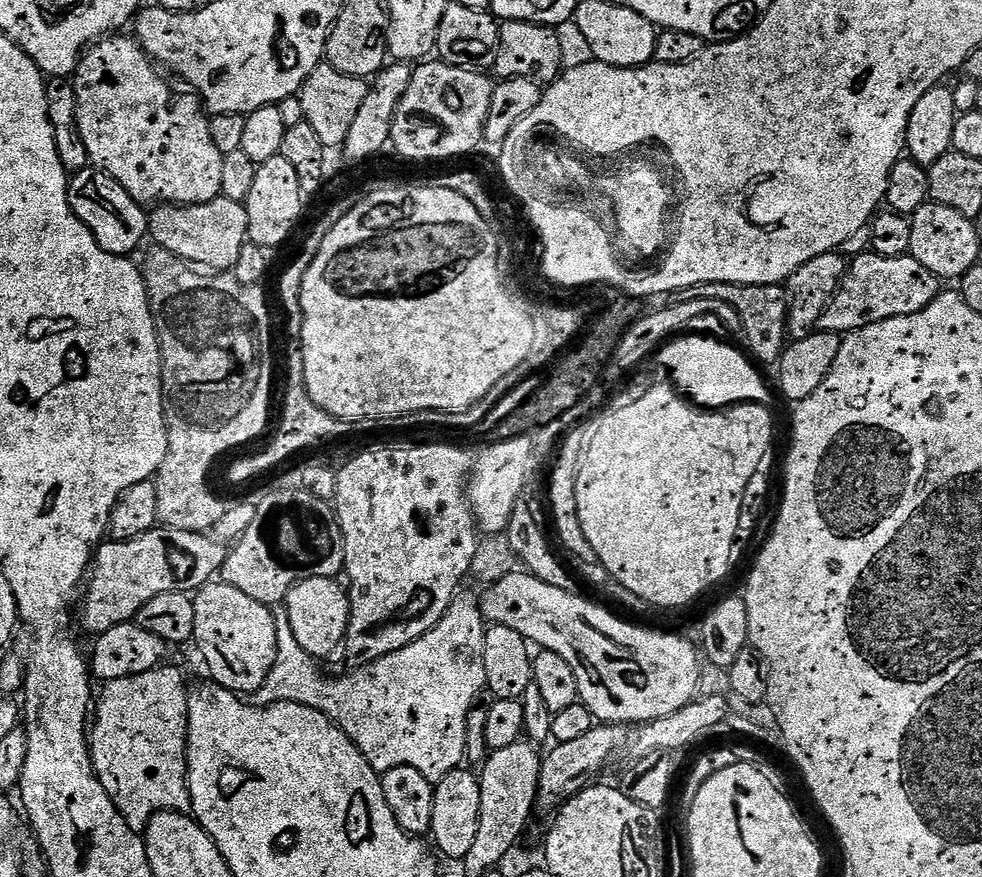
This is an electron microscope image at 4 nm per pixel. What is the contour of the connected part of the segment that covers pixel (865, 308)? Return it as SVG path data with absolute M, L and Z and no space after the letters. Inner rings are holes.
M871 250L865 252L865 256L847 265L840 288L822 314L819 331L847 334L874 322L886 322L895 316L918 314L918 310L926 310L926 306L930 306L930 302L940 295L940 277L930 274L930 270L926 270L926 266L922 266L922 262L912 255L886 258Z

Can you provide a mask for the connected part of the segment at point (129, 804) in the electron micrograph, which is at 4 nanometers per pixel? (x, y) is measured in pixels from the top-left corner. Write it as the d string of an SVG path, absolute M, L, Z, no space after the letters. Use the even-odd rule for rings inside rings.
M161 666L152 668L149 672L143 672L142 674L134 674L133 676L118 678L117 680L109 680L101 687L104 688L101 692L99 689L98 699L94 704L94 723L90 728L92 770L102 782L106 794L110 794L114 806L126 818L128 825L137 830L147 828L148 821L158 812L187 813L192 807L190 794L188 793L188 757L186 755L186 749L188 747L188 693L190 688L189 685L184 685L184 676L178 669L168 667Z

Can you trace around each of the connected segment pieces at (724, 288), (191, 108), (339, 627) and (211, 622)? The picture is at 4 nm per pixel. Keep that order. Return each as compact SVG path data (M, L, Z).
M710 282L709 284L683 288L678 294L678 300L679 302L709 300L710 302L726 302L726 306L734 306L734 310L744 327L743 339L748 339L749 349L747 348L747 351L761 365L763 365L762 363L775 365L784 352L788 336L788 293L779 284Z
M116 34L111 38L101 39L93 43L81 55L79 64L76 65L74 83L76 86L76 125L80 131L82 142L88 151L88 159L100 171L110 174L110 178L117 180L139 204L145 206L156 206L165 204L205 204L211 200L221 199L222 196L222 162L224 154L220 153L210 136L209 117L202 111L202 101L199 96L191 91L171 92L168 84L155 72L153 61L145 55L144 49L136 43L135 39L124 37L124 34Z
M309 575L309 580L297 579L290 590L286 607L290 614L290 627L294 630L294 638L298 638L302 650L314 658L328 656L344 643L344 635L348 629L348 593L343 583L335 584L335 579L326 576Z
M209 582L194 596L194 644L204 655L204 664L215 683L237 694L255 694L274 666L278 634L272 608L254 602L223 582Z

